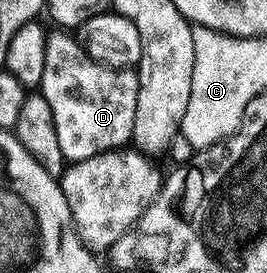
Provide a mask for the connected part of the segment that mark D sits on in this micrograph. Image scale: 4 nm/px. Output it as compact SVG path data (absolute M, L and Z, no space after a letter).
M52 35L45 50L45 70L41 95L49 102L49 110L53 110L53 122L57 126L57 138L61 141L61 152L64 161L74 162L93 158L102 152L114 152L132 143L133 114L137 110L137 90L139 77L134 71L107 68L89 58L86 48L74 35Z

